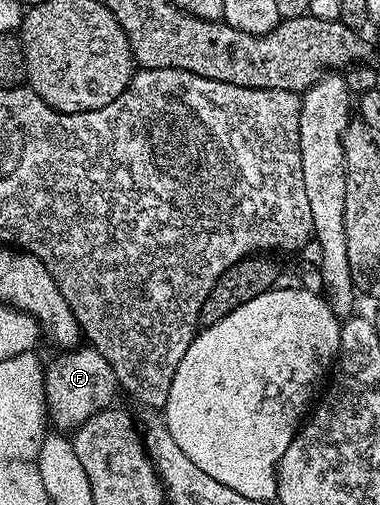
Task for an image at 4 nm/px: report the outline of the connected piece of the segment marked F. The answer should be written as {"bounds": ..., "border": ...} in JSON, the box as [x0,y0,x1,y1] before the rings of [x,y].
{"bounds":[44,347,118,431],"border":[[[77,347],[57,352],[52,362],[47,362],[44,370],[44,403],[46,417],[57,430],[75,431],[95,413],[109,408],[118,394],[114,367],[98,355],[91,347]]]}

